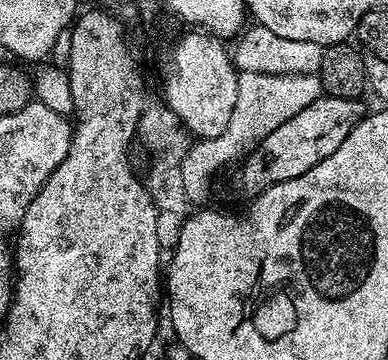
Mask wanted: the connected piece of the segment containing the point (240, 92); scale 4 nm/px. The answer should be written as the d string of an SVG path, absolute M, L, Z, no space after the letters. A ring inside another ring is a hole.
M239 72L237 82L237 102L229 126L218 129L208 140L199 140L188 147L183 156L181 178L185 178L185 194L191 206L203 206L211 192L211 179L226 164L240 161L256 144L260 144L281 122L289 122L296 114L301 114L305 106L313 106L324 95L323 84L318 75L271 76L269 73Z

